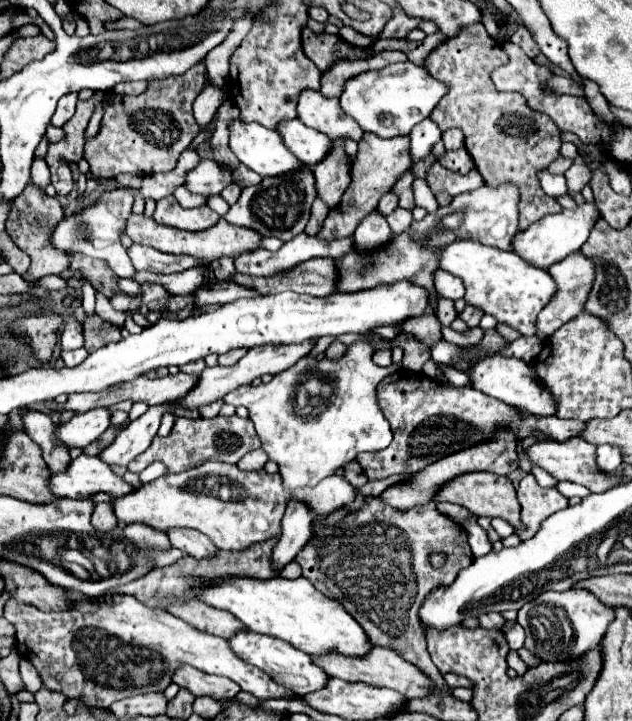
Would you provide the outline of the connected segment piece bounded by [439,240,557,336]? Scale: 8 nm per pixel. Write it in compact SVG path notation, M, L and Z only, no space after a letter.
M459 240L445 246L439 256L441 268L465 282L465 302L479 306L485 314L495 316L499 322L507 322L523 336L535 334L537 314L557 294L557 284L547 270L525 264L525 260L521 260L513 252L503 252L499 248L483 246L473 240Z

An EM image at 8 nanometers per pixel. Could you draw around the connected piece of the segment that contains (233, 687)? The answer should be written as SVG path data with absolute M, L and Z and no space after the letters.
M181 666L175 676L173 682L179 688L189 690L193 696L211 696L215 700L223 700L223 698L233 698L239 694L241 688L237 688L237 684L233 684L229 678L221 678L221 676L211 676L205 674L197 668L191 666Z

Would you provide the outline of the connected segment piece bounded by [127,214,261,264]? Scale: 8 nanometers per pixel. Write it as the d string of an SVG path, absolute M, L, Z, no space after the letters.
M131 214L129 220L127 220L127 236L135 242L135 244L145 244L145 246L151 246L159 252L167 252L167 254L189 254L189 256L197 256L197 258L203 258L207 264L213 262L213 260L219 260L223 256L231 256L231 254L243 254L243 252L249 252L249 250L255 250L259 246L259 240L261 240L261 234L249 230L249 228L241 228L241 226L233 226L229 222L225 222L223 218L207 228L207 230L201 230L201 232L185 232L185 230L177 230L177 228L171 228L171 226L163 226L163 224L157 224L153 218L147 218L147 216L137 216L137 214Z

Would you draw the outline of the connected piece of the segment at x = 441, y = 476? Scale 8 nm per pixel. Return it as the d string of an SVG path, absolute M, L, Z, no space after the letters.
M499 430L493 440L485 442L485 444L471 446L471 448L461 450L461 452L455 452L451 456L445 456L445 458L437 460L435 464L429 464L429 468L425 468L425 470L421 470L417 474L411 474L409 482L387 488L381 494L381 500L385 504L397 508L397 510L409 510L409 508L413 508L417 504L429 502L433 498L433 494L437 492L437 488L441 488L441 484L445 484L447 480L453 480L453 476L459 476L463 472L489 470L489 472L495 472L495 474L509 474L509 472L515 472L517 468L519 468L519 464L517 464L517 440L515 440L511 430Z

